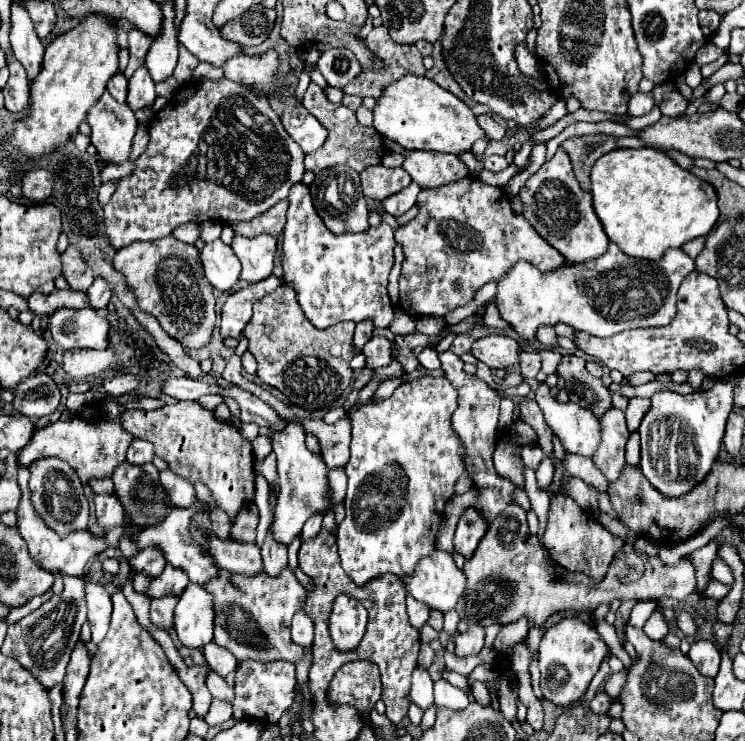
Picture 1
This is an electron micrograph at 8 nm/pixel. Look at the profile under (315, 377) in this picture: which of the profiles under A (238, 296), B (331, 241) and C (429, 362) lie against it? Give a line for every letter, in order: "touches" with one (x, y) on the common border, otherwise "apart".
A: touches (252, 308)
B: touches (307, 317)
C: apart

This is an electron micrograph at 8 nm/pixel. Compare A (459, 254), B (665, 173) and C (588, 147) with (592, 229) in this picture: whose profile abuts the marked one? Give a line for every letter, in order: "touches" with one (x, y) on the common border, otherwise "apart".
A: touches (543, 237)
B: touches (598, 218)
C: touches (572, 170)

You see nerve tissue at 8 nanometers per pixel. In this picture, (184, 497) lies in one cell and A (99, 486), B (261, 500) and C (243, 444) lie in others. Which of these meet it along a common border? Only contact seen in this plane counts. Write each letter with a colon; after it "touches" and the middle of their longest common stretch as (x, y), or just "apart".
A: apart
B: apart
C: touches (179, 475)

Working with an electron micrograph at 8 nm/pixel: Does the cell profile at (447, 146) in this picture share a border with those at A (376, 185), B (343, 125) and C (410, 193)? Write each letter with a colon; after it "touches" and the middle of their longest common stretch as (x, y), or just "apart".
A: apart
B: touches (377, 131)
C: apart

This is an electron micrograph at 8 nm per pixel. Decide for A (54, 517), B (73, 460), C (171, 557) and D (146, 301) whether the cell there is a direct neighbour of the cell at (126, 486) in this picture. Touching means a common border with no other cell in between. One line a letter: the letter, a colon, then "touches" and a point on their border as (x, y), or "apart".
A: apart
B: touches (117, 466)
C: touches (155, 523)
D: apart

